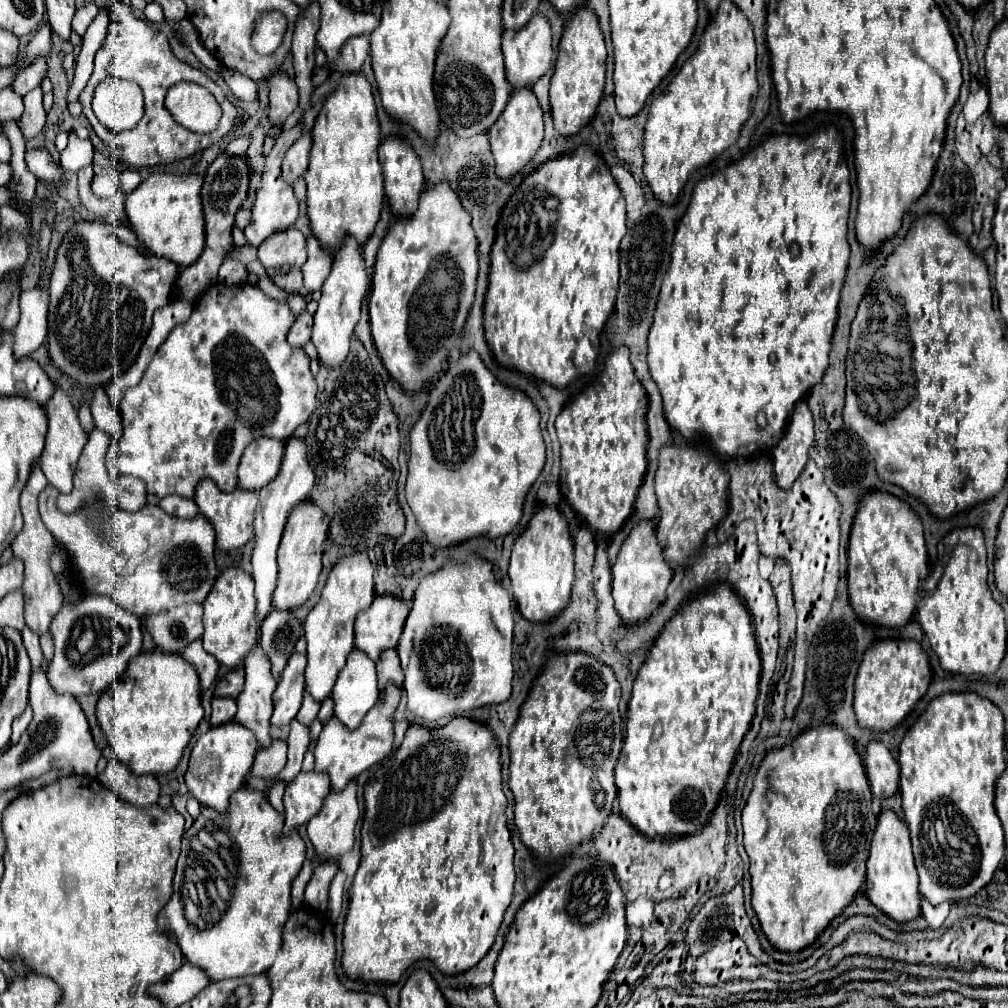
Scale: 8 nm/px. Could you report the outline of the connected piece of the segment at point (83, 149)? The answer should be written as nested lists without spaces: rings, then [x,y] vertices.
[[[75,132],[69,134],[69,144],[61,152],[61,166],[65,172],[79,172],[79,168],[93,162],[93,146],[89,140],[79,140]]]

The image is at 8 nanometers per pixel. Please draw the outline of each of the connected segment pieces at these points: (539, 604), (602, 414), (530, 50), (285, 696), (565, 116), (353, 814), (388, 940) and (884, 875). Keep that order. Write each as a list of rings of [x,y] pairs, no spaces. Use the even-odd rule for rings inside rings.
[[[553,506],[537,508],[525,532],[515,540],[509,564],[513,598],[523,618],[527,618],[529,622],[547,622],[567,606],[575,580],[573,566],[573,542],[567,520]]]
[[[617,346],[613,348],[613,352],[607,356],[605,360],[605,370],[603,374],[599,376],[599,380],[591,386],[587,386],[577,398],[573,398],[563,410],[561,414],[557,416],[555,420],[555,428],[557,428],[557,438],[559,438],[559,444],[561,444],[561,494],[567,498],[567,502],[573,506],[573,510],[597,532],[603,532],[603,534],[615,534],[623,522],[631,516],[633,512],[633,504],[635,504],[635,498],[637,498],[637,490],[641,488],[643,484],[643,476],[645,476],[645,470],[647,470],[647,422],[645,422],[645,414],[647,414],[647,408],[649,408],[649,400],[647,400],[647,392],[645,388],[639,384],[637,376],[635,376],[635,370],[631,368],[631,362],[629,362],[629,352],[627,348],[623,346]]]
[[[537,12],[535,20],[531,20],[531,24],[527,24],[527,28],[521,28],[519,32],[505,30],[503,32],[503,56],[505,56],[507,80],[511,82],[513,88],[531,86],[535,80],[539,80],[551,68],[551,60],[553,60],[549,20],[541,12]]]
[[[293,654],[279,678],[277,690],[273,694],[273,714],[271,726],[285,726],[295,718],[301,708],[301,684],[305,690],[305,656]]]
[[[587,6],[575,8],[569,22],[565,24],[559,42],[555,72],[551,78],[551,114],[553,114],[555,130],[561,136],[571,136],[579,132],[579,128],[593,118],[597,104],[603,96],[605,58],[607,58],[607,50],[595,12],[591,12],[591,8]]]
[[[353,778],[341,792],[331,790],[331,794],[325,798],[323,808],[319,810],[317,816],[313,816],[307,824],[307,834],[309,840],[315,846],[315,852],[321,858],[331,858],[331,860],[339,860],[339,856],[343,856],[345,852],[349,852],[355,844],[355,824],[359,820],[359,802],[357,802],[357,780]]]
[[[455,718],[447,726],[427,730],[417,724],[409,726],[405,740],[399,750],[383,762],[383,766],[371,776],[365,786],[365,818],[361,828],[361,862],[351,886],[351,902],[345,918],[345,936],[343,936],[343,968],[351,980],[365,982],[397,982],[399,976],[415,960],[431,960],[443,974],[461,974],[473,968],[493,946],[497,930],[503,922],[503,914],[511,904],[515,868],[513,868],[513,844],[507,828],[505,806],[507,798],[501,790],[501,762],[499,762],[499,744],[495,734],[469,718]]]
[[[883,810],[877,816],[877,826],[871,838],[871,848],[869,848],[869,858],[867,858],[865,894],[889,918],[897,922],[907,922],[919,916],[921,894],[917,886],[919,886],[919,880],[917,880],[915,864],[913,864],[911,838],[907,832],[907,824],[893,810]]]

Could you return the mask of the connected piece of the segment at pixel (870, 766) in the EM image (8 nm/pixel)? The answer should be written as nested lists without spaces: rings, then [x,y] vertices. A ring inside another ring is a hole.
[[[873,740],[865,748],[865,768],[871,792],[877,798],[889,798],[899,788],[899,764],[883,742]]]

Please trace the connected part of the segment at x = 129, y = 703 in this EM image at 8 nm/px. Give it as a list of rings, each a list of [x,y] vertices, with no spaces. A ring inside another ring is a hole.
[[[161,650],[141,652],[137,658],[131,658],[127,672],[105,694],[101,694],[97,702],[97,722],[103,728],[108,745],[112,747],[117,760],[131,766],[135,774],[165,774],[175,770],[201,718],[201,688],[195,666],[183,660],[183,656],[179,654],[169,654]]]

